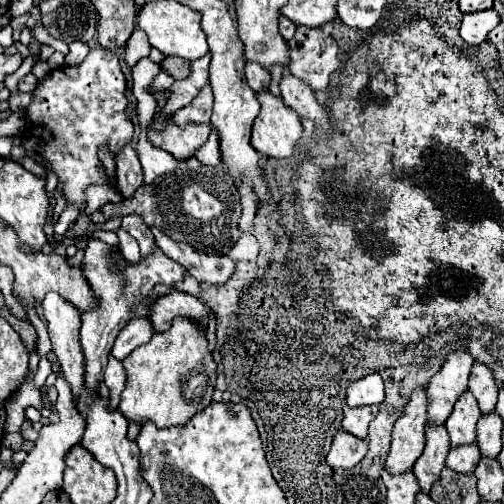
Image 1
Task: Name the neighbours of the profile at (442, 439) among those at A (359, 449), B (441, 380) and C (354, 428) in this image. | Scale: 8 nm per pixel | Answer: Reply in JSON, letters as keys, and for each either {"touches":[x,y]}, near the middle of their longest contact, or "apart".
{"A":"apart","B":{"touches":[435,423]},"C":"apart"}

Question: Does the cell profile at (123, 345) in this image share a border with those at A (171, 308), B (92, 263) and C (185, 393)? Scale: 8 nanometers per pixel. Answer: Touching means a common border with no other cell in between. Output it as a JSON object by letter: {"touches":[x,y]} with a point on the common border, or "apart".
{"A":{"touches":[150,323]},"B":{"touches":[118,334]},"C":{"touches":[136,347]}}

